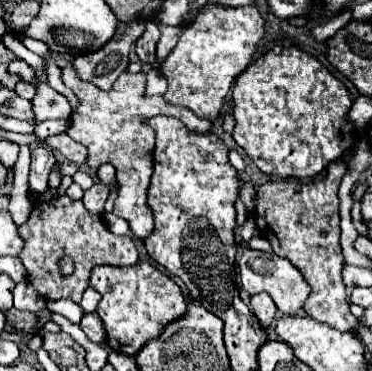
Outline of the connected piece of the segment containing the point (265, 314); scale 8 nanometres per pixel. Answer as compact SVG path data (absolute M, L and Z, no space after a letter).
M260 292L260 294L250 296L250 306L252 306L252 312L256 314L256 318L260 320L262 326L270 326L278 314L276 304L268 296L268 292Z

